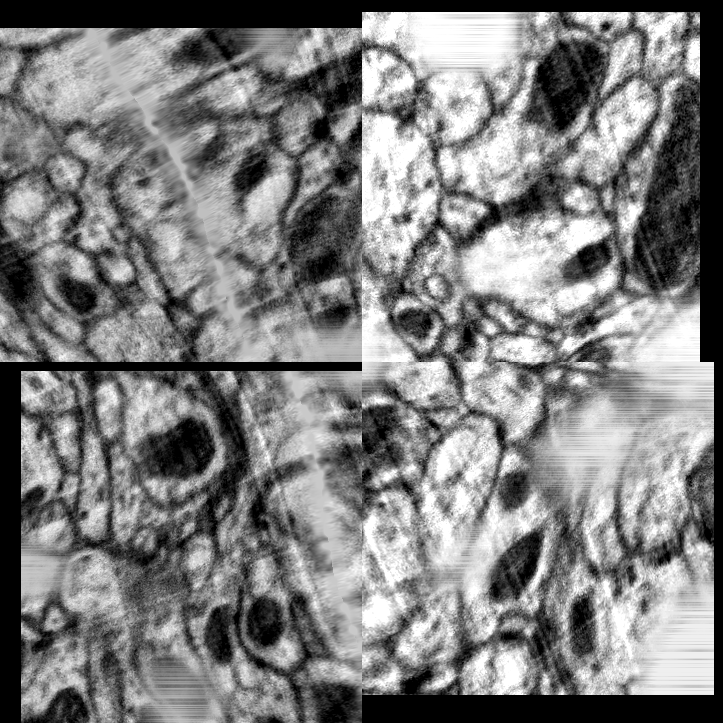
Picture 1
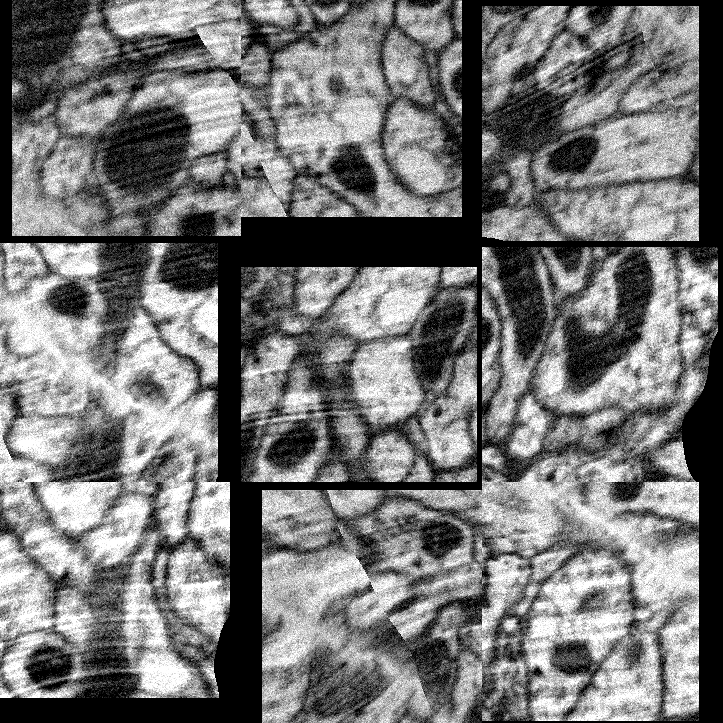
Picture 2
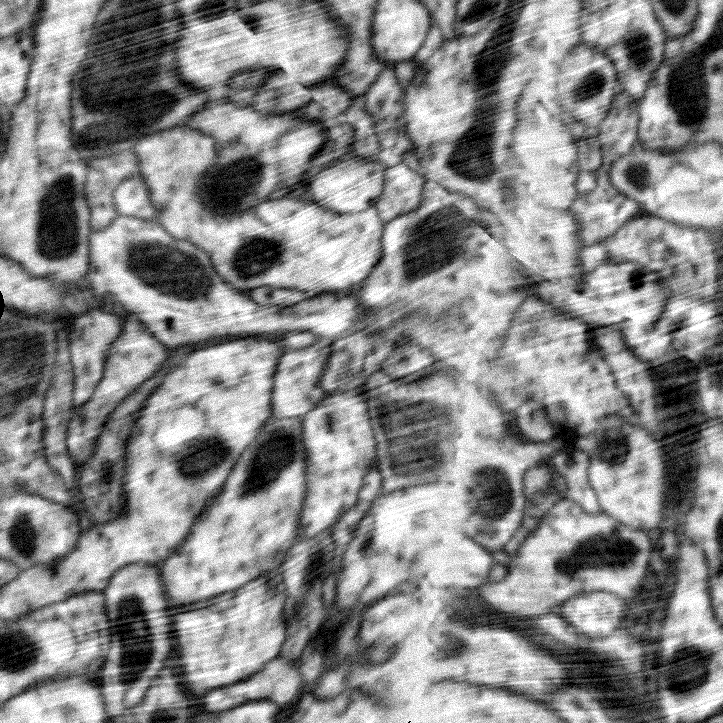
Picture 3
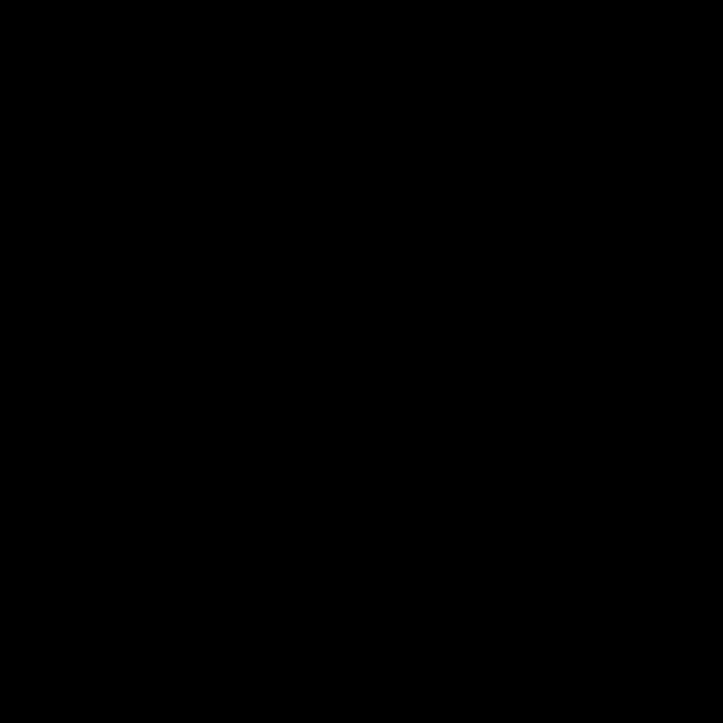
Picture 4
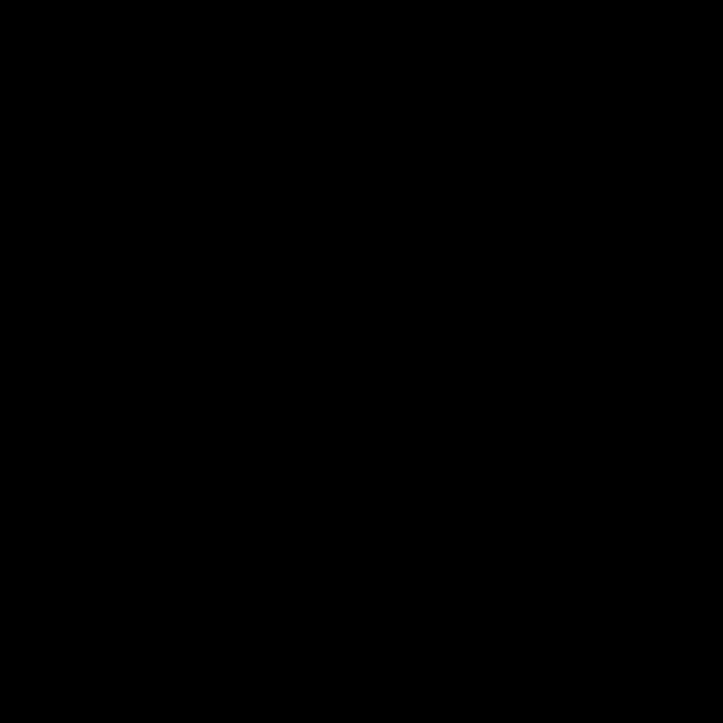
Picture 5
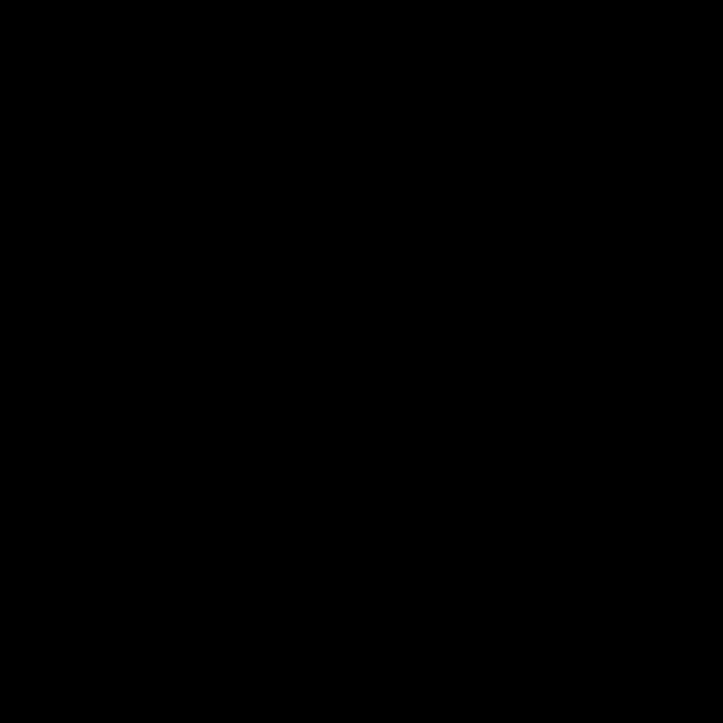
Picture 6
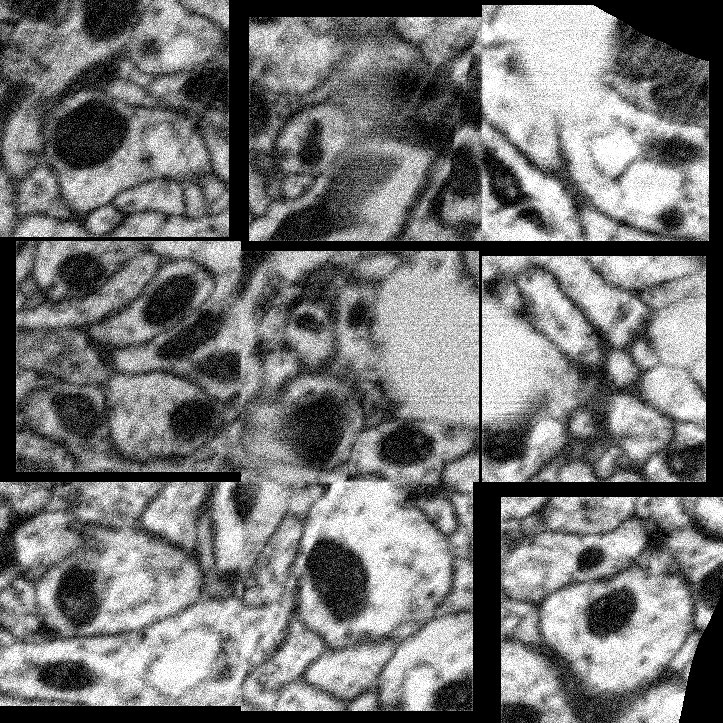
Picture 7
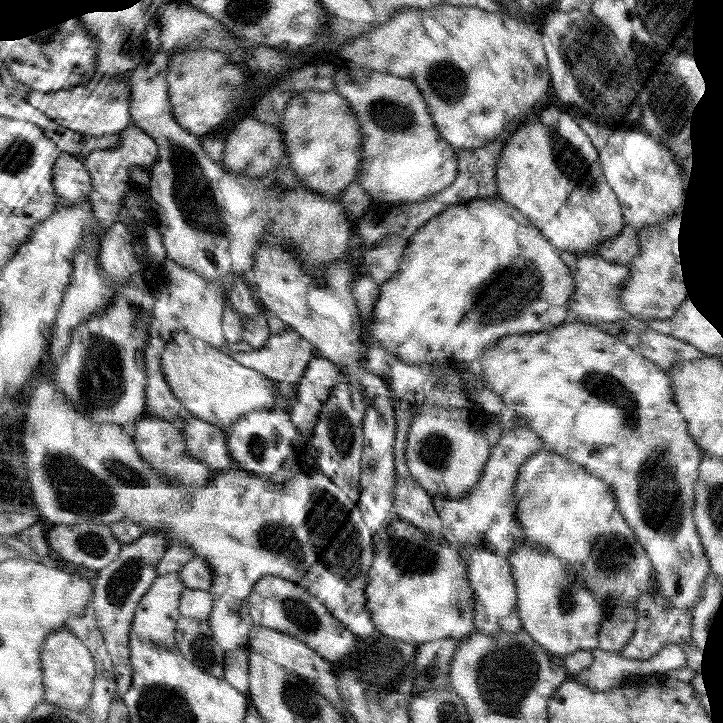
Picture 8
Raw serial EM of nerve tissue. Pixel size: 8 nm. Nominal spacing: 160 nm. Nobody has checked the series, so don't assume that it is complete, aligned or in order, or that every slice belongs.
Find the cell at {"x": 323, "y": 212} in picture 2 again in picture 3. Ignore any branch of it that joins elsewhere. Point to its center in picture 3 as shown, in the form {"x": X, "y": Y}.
{"x": 401, "y": 194}

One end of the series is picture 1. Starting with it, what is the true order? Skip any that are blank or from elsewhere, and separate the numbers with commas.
1, 2, 3, 7, 8

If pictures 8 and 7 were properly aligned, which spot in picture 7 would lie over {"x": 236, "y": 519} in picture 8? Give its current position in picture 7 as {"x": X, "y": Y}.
{"x": 255, "y": 282}

